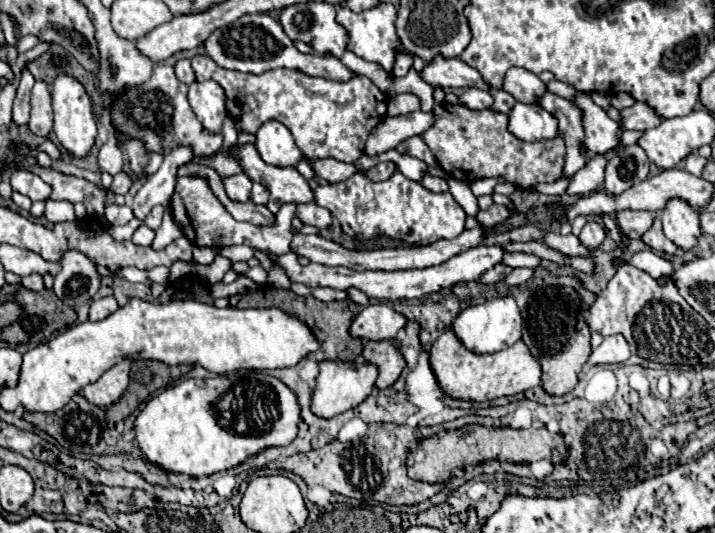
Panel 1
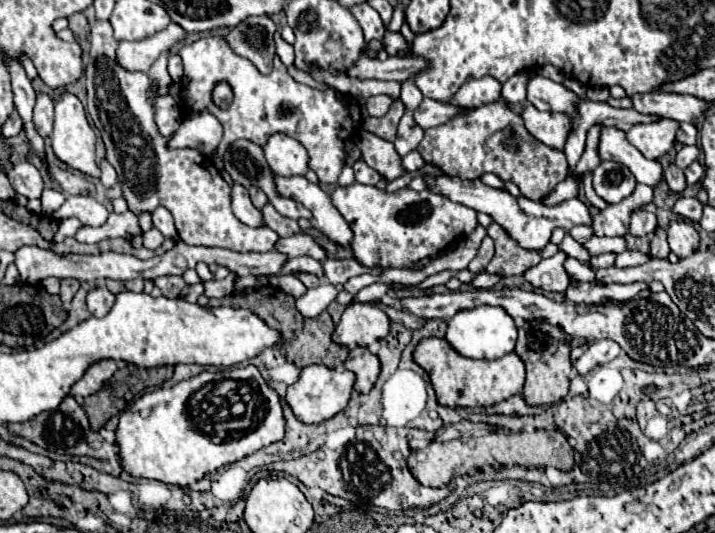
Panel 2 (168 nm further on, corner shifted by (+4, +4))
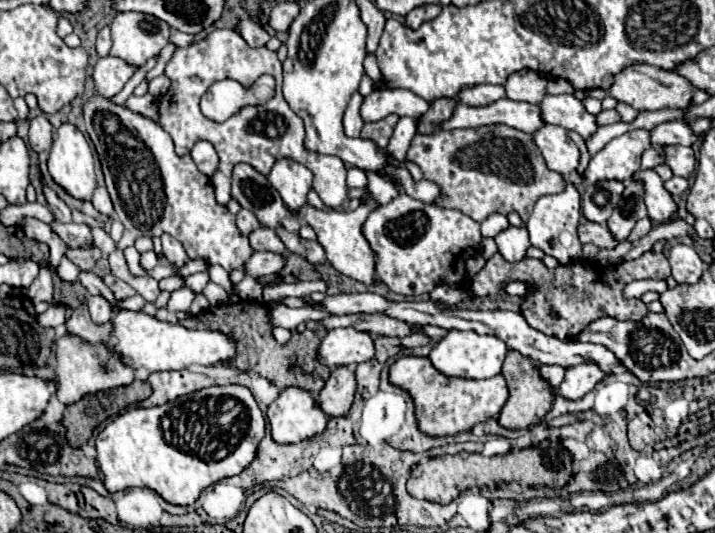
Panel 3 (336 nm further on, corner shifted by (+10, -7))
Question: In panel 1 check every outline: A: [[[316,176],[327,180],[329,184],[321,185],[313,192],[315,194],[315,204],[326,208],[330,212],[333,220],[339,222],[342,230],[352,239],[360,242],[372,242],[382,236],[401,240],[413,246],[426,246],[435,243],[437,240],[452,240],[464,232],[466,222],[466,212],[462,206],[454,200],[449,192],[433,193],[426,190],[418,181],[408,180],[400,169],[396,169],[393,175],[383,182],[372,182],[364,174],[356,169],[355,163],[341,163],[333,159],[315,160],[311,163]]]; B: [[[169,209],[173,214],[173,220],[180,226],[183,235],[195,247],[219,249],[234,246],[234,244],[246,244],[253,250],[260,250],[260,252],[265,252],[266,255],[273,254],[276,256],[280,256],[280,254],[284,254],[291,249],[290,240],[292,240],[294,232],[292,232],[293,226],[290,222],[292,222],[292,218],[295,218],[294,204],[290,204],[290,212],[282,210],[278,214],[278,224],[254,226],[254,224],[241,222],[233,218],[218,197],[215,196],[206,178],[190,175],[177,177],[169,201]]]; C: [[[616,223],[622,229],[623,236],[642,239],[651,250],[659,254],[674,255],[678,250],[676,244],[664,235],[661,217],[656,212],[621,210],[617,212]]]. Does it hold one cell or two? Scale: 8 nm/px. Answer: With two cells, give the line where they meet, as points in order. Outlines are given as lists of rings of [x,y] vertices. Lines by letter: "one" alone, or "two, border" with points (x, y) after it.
A: two, border (359, 171), (356, 171), (346, 179), (329, 183)
B: one
C: two, border (657, 215), (650, 227), (641, 238)

